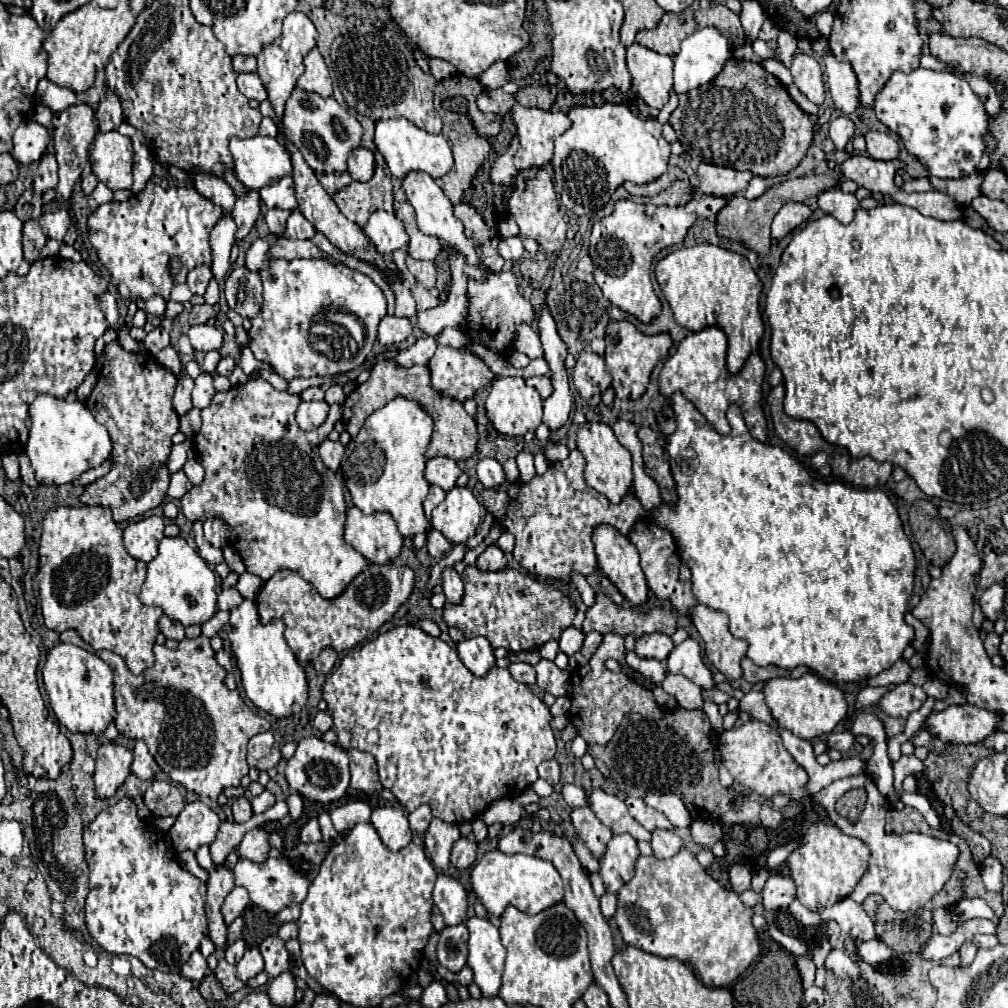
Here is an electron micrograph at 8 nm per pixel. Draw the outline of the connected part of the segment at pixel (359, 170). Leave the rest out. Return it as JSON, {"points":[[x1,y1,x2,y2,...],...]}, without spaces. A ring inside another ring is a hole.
{"points":[[365,148,353,150,347,164,349,164,349,174,353,180,369,182,373,178,375,162,373,162,373,154,369,150,365,150]]}

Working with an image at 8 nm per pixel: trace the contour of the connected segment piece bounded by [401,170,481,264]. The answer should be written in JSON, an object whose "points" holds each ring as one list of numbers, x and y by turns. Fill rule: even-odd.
{"points":[[409,172,403,180,403,190,407,194,407,200,411,202,411,206,415,208,415,214,417,214,417,224,419,224,419,230,423,234,431,234,431,236,437,236,441,242,445,244,453,244,455,248,459,248,465,256,467,256,467,262,469,264,481,264,481,260,477,258,475,254,475,248,473,248,473,242,469,238,465,238,463,234,463,224,459,218,455,218,453,214,453,204,449,202,449,198,443,194,443,190,435,184,435,180,425,174,425,172]]}

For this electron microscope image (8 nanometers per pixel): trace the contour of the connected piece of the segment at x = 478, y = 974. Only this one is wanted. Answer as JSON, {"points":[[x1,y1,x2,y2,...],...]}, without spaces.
{"points":[[471,916,465,920,469,928,469,960,473,968,475,984,483,990,483,996,497,996,503,974,505,948,499,940,499,928,487,918]]}

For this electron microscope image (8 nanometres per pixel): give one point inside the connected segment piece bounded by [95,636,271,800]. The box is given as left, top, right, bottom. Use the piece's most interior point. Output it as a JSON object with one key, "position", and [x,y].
{"position":[197,730]}

